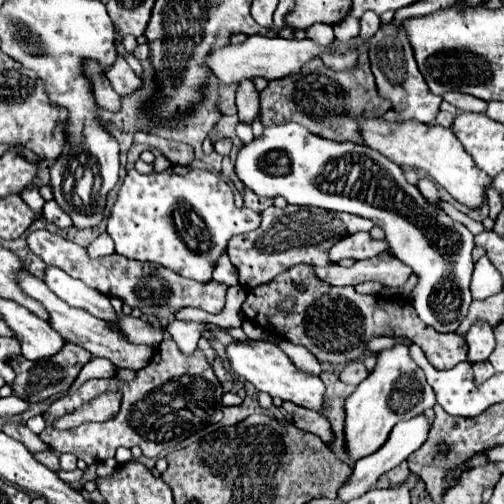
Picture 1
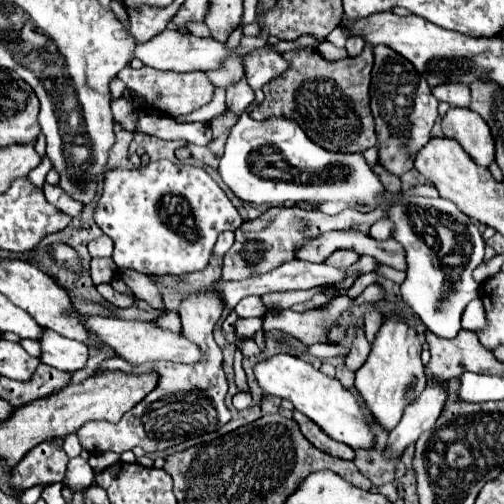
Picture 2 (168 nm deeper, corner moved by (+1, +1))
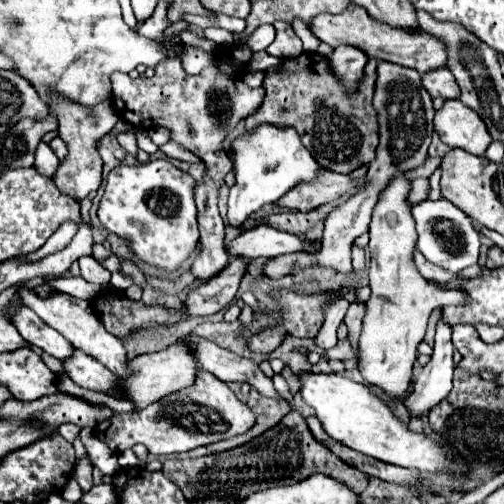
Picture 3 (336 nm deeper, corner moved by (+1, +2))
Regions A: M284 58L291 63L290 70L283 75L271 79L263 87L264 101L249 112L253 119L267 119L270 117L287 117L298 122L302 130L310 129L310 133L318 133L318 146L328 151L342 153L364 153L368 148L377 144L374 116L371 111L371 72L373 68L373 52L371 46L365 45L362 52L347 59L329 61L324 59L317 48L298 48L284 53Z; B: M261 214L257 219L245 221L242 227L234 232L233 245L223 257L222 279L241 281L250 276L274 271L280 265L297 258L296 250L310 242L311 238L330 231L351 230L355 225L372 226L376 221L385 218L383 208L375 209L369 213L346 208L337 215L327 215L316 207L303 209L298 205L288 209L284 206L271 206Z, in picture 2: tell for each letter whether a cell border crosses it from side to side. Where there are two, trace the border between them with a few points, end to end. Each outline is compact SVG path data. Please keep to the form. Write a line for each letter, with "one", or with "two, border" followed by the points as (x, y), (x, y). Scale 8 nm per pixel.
A: one
B: one

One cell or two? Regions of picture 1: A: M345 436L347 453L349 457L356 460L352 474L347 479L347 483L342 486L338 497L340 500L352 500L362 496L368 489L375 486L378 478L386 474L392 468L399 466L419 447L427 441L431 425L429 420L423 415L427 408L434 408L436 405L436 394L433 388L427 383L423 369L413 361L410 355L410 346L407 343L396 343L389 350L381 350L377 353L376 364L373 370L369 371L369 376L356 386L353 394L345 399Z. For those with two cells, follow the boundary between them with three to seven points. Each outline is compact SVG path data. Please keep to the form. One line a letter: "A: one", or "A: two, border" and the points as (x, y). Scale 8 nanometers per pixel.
A: two, border (422, 414), (399, 421), (376, 451), (356, 461)

